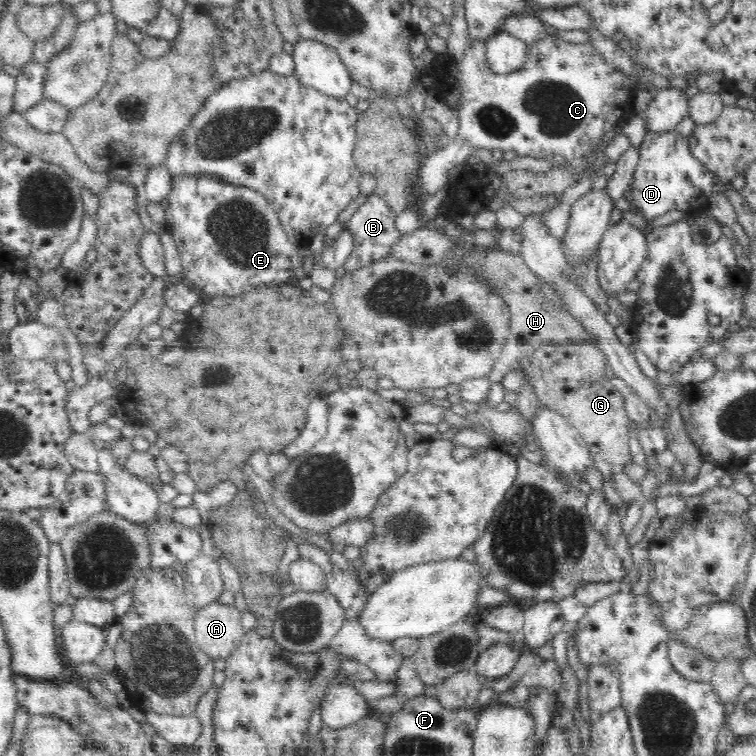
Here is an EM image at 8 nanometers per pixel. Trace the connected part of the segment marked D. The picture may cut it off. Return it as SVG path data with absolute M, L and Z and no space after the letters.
M676 128L663 133L647 131L639 151L640 158L629 187L629 211L642 216L647 225L650 220L660 218L670 210L686 212L694 204L702 206L712 196L716 176L691 155L687 137Z

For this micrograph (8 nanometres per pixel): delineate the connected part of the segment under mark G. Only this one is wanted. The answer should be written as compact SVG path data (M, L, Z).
M590 341L543 344L531 354L530 359L531 369L527 378L541 406L560 413L586 441L594 459L606 460L620 468L632 464L629 450L629 424L632 420L624 408L623 392L613 388L606 378L607 362L597 345Z

